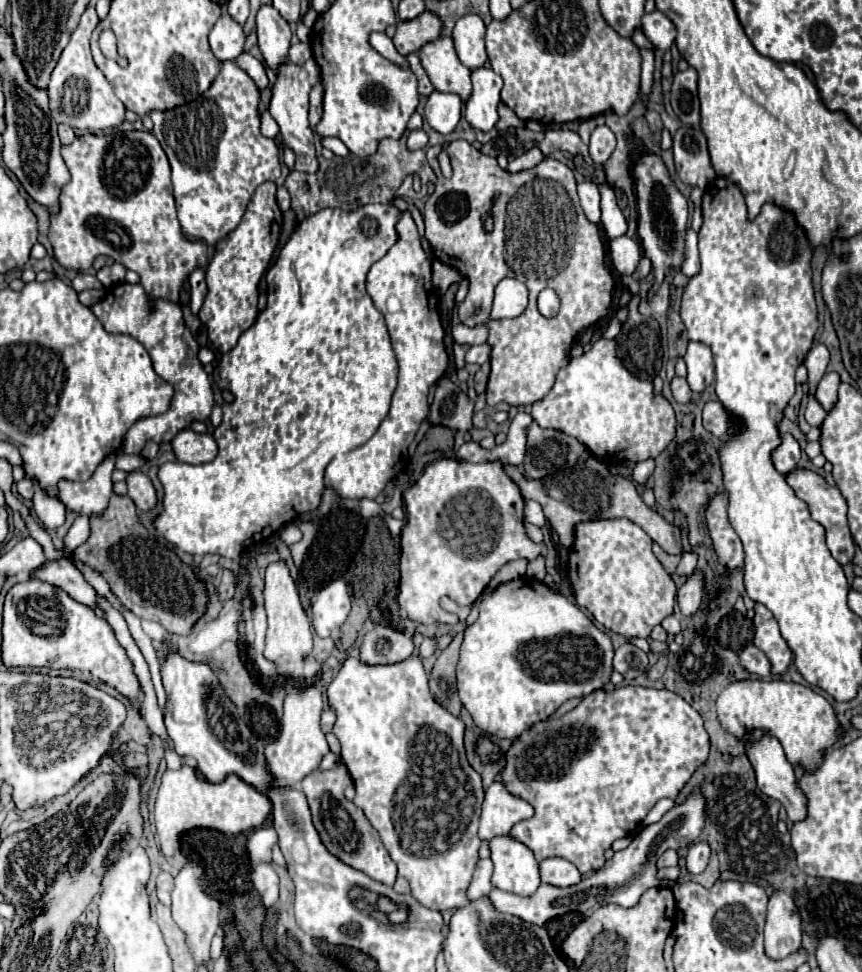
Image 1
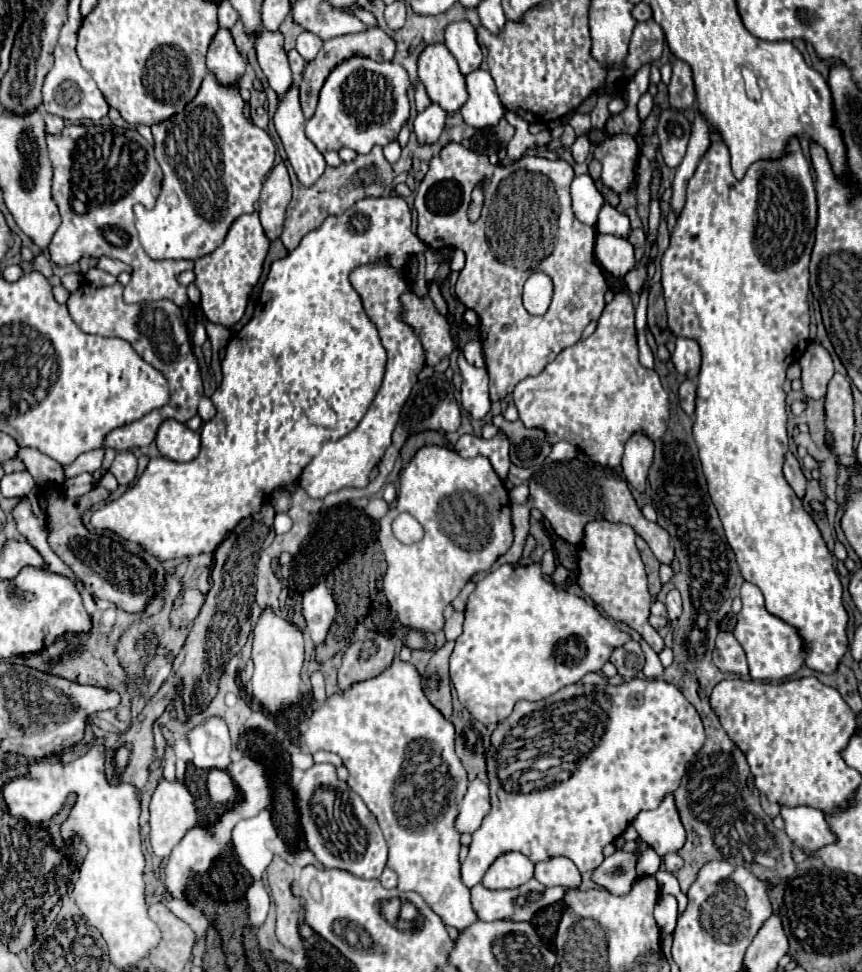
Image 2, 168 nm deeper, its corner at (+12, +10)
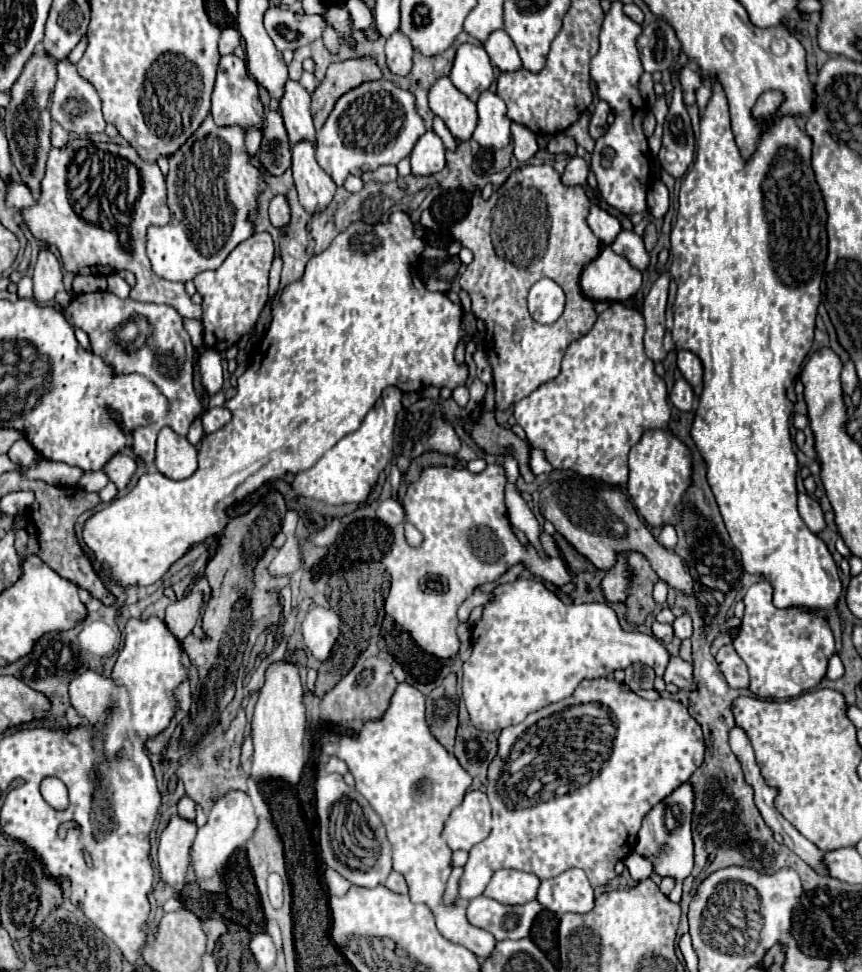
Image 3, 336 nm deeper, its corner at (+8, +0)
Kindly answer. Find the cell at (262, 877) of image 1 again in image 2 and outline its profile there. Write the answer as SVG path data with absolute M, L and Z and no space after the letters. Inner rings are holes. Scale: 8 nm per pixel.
M254 879L246 891L246 901L248 901L248 915L252 925L262 925L270 907L270 897L264 887L262 879Z

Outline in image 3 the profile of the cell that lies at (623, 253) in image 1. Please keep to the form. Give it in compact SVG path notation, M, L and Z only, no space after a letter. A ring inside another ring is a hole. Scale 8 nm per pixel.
M604 247L600 255L582 273L582 293L592 301L626 301L638 293L642 273L626 257Z

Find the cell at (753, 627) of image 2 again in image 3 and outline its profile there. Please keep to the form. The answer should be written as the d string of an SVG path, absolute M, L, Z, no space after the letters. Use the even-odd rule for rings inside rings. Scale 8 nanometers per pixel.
M760 581L752 585L744 597L746 613L734 639L734 649L748 665L750 691L764 699L792 699L814 689L826 675L830 657L836 653L834 635L822 611L814 609L776 609L772 603L772 585Z

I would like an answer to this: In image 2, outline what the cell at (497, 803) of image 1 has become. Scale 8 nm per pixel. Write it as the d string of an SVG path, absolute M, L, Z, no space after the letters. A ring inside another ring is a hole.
M474 779L468 785L468 791L462 799L462 807L460 807L460 813L456 819L456 829L460 833L474 833L480 827L480 823L488 811L490 811L488 783Z

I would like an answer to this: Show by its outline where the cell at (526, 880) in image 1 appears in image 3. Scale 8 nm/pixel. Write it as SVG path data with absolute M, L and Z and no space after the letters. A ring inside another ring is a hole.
M500 869L494 873L484 895L502 905L524 905L536 897L538 887L540 879L536 875L516 869Z

